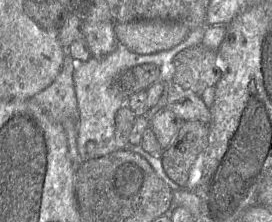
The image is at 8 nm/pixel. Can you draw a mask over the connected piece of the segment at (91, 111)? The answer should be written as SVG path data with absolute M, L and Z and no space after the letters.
M199 27L190 30L185 40L170 50L139 55L122 44L118 44L110 54L103 58L91 57L86 62L76 63L73 81L78 112L79 158L86 162L121 150L115 140L115 115L125 105L126 100L112 90L112 82L121 72L137 65L152 63L158 66L160 71L164 71L165 76L168 76L175 56L184 49L202 45L202 39L203 27Z

